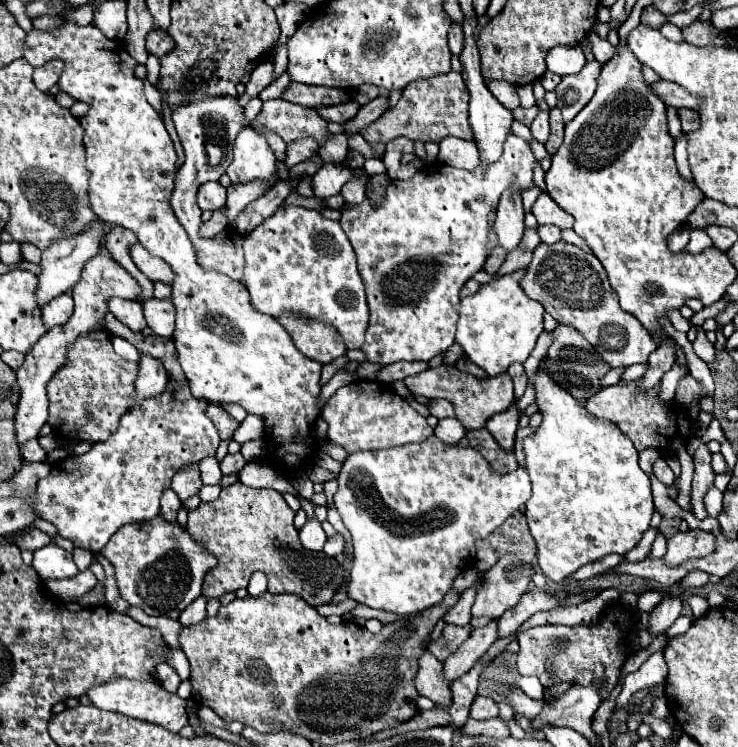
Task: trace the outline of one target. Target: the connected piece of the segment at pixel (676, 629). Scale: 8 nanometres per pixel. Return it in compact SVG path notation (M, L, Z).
M680 616L680 618L670 626L670 630L666 632L666 638L670 640L670 638L674 638L674 636L678 636L678 634L684 634L684 632L690 628L692 622L694 622L692 616Z

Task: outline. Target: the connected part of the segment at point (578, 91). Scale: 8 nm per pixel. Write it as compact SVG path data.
M598 60L586 62L582 72L574 76L562 76L562 82L556 88L558 94L558 108L562 110L564 122L570 122L594 96L596 80L600 76L602 64Z

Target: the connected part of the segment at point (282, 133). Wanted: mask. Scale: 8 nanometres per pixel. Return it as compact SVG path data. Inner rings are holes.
M280 98L264 102L262 110L254 118L256 126L262 126L266 130L276 132L286 144L312 136L318 146L322 146L328 140L328 122L320 118L320 114L312 108L296 106L290 102L284 102Z

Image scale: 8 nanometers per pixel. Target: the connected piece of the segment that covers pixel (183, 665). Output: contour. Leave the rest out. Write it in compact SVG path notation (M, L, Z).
M166 648L166 660L180 674L182 680L188 680L188 676L190 676L190 664L188 664L188 660L186 660L186 656L184 656L182 650Z

